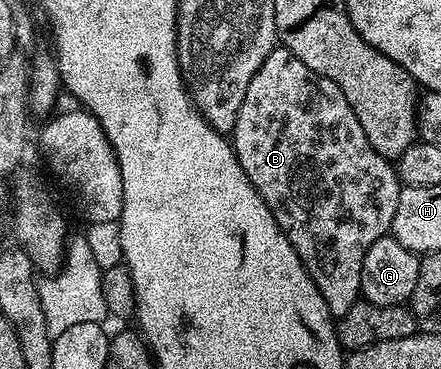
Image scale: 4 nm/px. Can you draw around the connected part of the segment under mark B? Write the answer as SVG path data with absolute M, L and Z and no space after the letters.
M275 47L270 52L268 59L264 59L260 71L256 71L252 83L248 83L248 95L244 95L244 103L236 115L232 144L240 167L244 167L244 175L248 175L248 179L252 183L252 187L256 187L260 199L264 199L264 203L272 211L280 231L284 231L284 235L288 239L288 243L292 243L296 255L300 255L312 283L316 283L320 295L324 295L324 303L328 303L331 317L337 319L348 315L351 307L362 297L364 255L368 255L368 247L372 247L372 243L376 243L376 239L390 233L392 219L396 215L400 182L395 166L387 158L381 157L372 147L372 143L368 143L368 135L364 135L364 127L360 127L360 119L356 119L352 107L348 107L348 99L344 99L340 87L336 87L336 83L332 83L332 79L324 79L313 73L308 67L304 67L304 63L300 63L300 59L296 59L296 55L292 55L281 47Z

